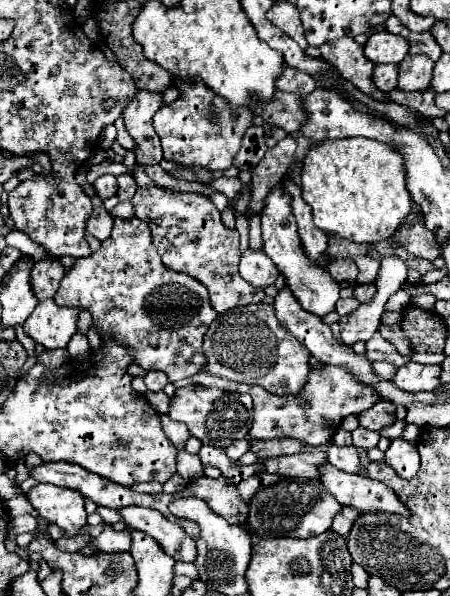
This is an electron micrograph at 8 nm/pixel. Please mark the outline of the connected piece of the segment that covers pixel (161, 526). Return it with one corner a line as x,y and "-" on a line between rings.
121,507
119,513
133,529
151,535
175,561
191,563
193,557
197,557
195,541
187,537
177,523
169,521
159,511
145,507

